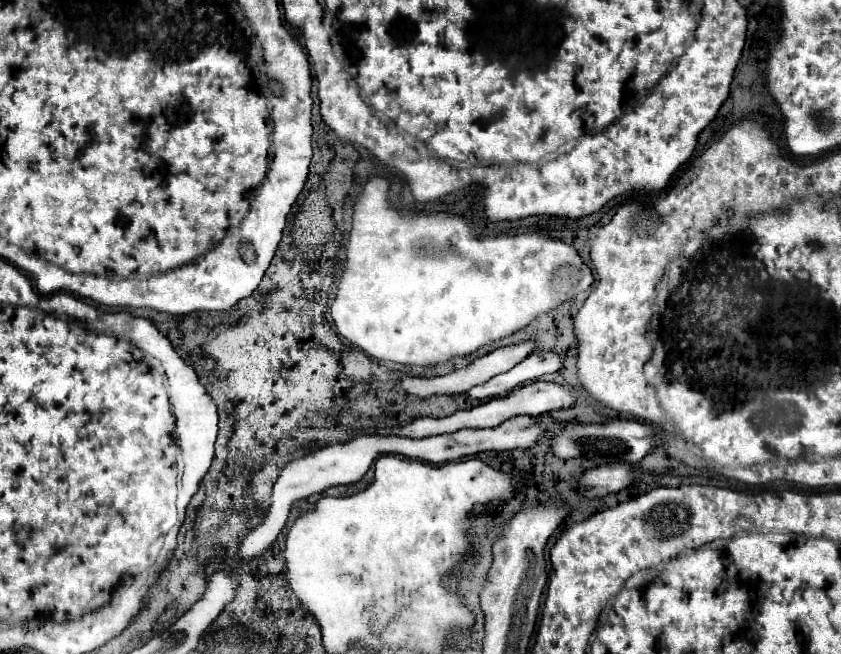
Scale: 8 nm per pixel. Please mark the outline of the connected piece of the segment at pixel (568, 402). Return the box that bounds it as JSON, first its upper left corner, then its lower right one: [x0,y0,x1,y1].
[364,381,576,437]

